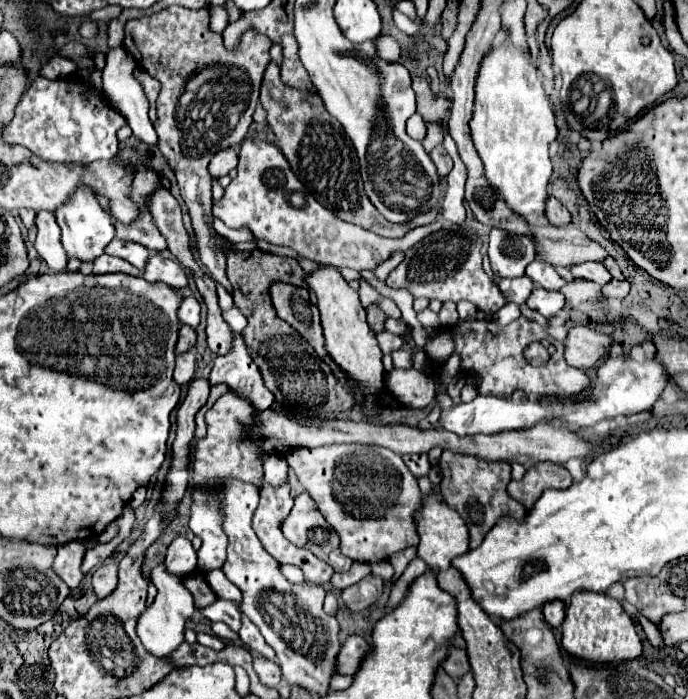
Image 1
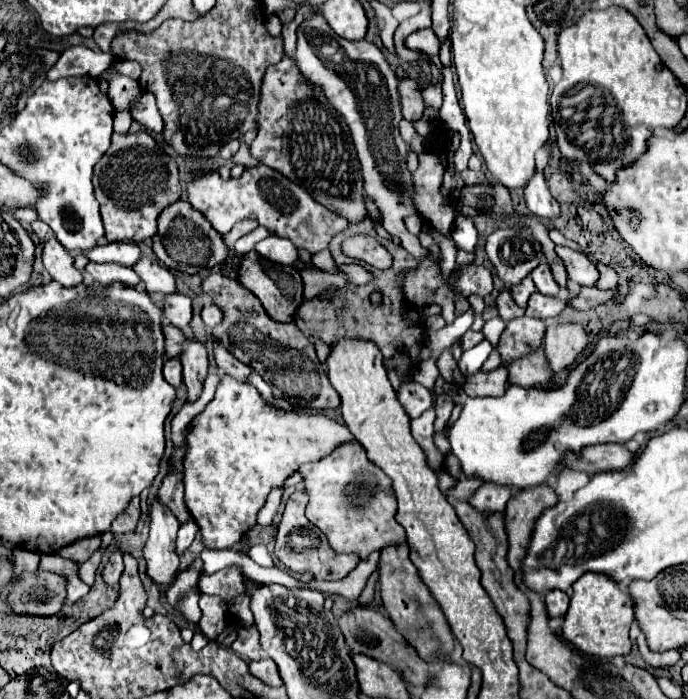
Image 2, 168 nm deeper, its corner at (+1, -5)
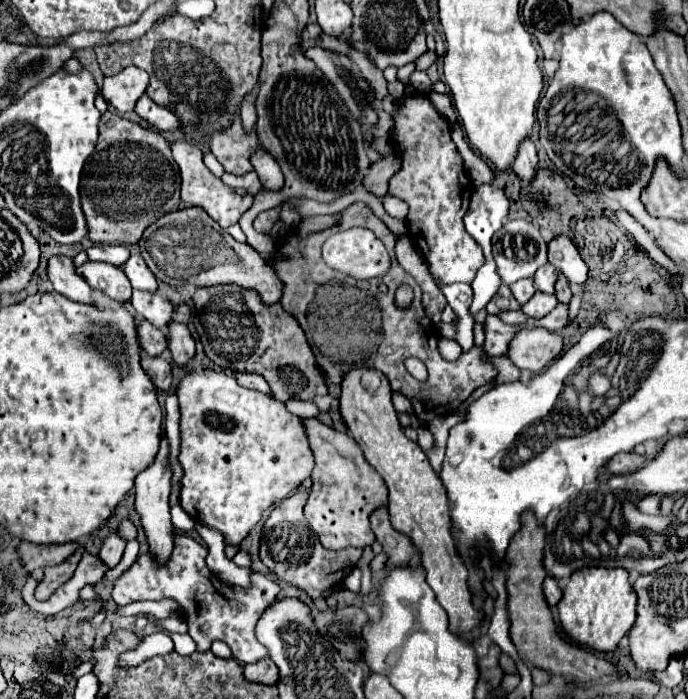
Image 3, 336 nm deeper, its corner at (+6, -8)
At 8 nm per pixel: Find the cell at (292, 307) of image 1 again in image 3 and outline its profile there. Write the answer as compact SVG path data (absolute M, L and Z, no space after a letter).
M188 207L166 213L146 229L138 247L148 269L156 279L168 285L170 279L190 283L194 287L238 285L242 289L254 289L264 305L276 305L282 299L284 283L274 273L272 265L250 245L238 243L228 231L218 229L218 223L214 223L204 209Z

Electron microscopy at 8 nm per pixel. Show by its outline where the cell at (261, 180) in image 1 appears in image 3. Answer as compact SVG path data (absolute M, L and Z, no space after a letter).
M174 141L172 145L172 155L174 155L174 161L178 163L180 167L180 177L182 177L182 189L180 189L180 195L182 195L182 203L184 205L198 205L202 207L222 229L228 229L230 225L234 225L250 207L252 207L252 201L256 199L256 195L252 195L250 191L246 189L232 189L228 185L222 183L222 179L214 177L210 173L210 169L204 165L202 161L202 151L194 145L194 143L188 143L188 141Z

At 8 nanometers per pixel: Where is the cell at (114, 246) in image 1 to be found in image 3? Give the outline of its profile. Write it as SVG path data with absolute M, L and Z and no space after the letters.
M94 245L86 249L90 261L104 261L116 267L122 267L130 257L130 249L126 245Z

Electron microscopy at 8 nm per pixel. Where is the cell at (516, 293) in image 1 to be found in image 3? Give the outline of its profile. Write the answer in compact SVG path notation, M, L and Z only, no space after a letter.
M520 279L520 281L516 281L514 285L510 285L510 289L512 289L512 295L516 297L516 301L520 303L520 305L524 305L532 295L534 295L534 283L532 283L532 279Z

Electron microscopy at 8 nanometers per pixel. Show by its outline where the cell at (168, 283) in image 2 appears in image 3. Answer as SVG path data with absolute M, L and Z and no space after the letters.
M138 249L130 255L130 259L126 261L124 265L124 273L126 277L130 279L132 287L134 289L140 289L140 291L150 291L150 293L156 293L158 291L158 281L154 277L154 273L146 267L146 263L142 261Z

